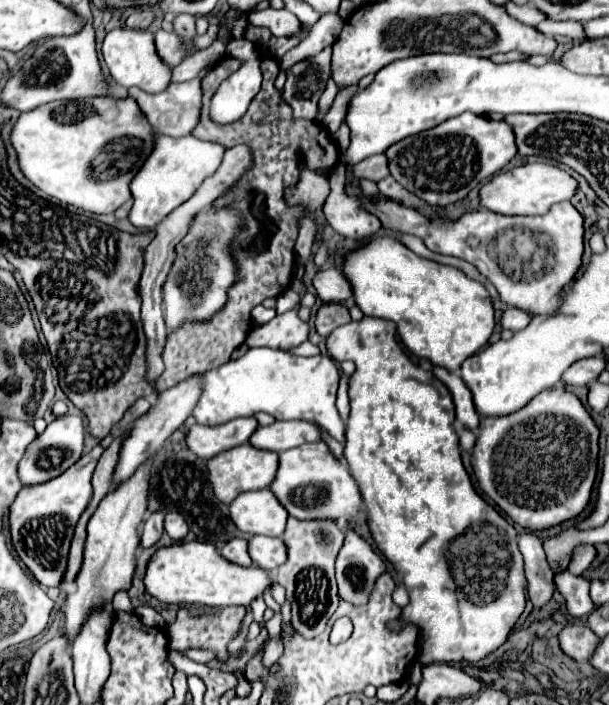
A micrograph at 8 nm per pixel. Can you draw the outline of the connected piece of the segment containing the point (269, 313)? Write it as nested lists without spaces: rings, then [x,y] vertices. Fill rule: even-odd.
[[[257,306],[257,308],[253,308],[253,312],[251,312],[251,318],[253,318],[255,324],[265,324],[265,322],[269,322],[273,316],[275,316],[275,310],[267,310],[267,308],[263,308],[263,306]]]

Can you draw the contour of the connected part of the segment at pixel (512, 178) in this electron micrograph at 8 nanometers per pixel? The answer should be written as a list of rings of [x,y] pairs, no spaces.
[[[540,160],[495,174],[487,184],[481,186],[479,204],[485,210],[505,214],[505,216],[545,214],[547,208],[551,208],[553,204],[569,200],[575,194],[575,190],[577,190],[577,182],[571,174],[559,170],[556,164],[551,164],[551,160]]]

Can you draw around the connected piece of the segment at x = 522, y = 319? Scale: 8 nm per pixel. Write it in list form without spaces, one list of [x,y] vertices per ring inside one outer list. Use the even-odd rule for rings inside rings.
[[[505,308],[501,318],[499,318],[499,326],[507,328],[507,330],[521,330],[525,328],[525,324],[529,324],[531,316],[519,308]]]

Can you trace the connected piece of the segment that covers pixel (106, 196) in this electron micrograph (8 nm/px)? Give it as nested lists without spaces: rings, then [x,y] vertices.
[[[85,98],[85,100],[57,100],[23,112],[11,128],[11,146],[19,154],[17,164],[23,176],[61,204],[81,208],[93,214],[111,214],[131,198],[129,182],[139,172],[141,164],[153,148],[153,128],[133,98]]]

